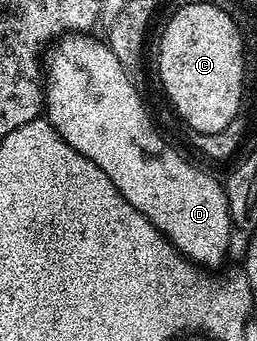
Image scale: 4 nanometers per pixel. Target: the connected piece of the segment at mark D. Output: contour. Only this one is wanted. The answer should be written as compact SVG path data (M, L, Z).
M89 33L65 35L49 47L44 58L44 117L53 124L56 132L80 156L92 160L116 184L116 188L149 222L164 234L178 253L202 268L218 266L226 258L230 246L232 223L226 199L226 188L210 174L197 170L186 158L181 158L162 139L154 127L140 90L133 86L127 72L105 41L90 38Z

